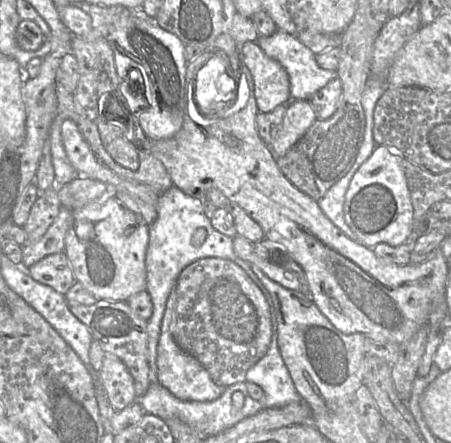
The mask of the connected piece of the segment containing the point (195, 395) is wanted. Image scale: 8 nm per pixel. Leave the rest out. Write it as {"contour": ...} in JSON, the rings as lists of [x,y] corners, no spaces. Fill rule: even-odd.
{"contour":[[[163,331],[159,337],[155,362],[155,381],[182,401],[209,402],[219,398],[224,388],[217,385],[203,365],[181,348],[171,333]]]}

